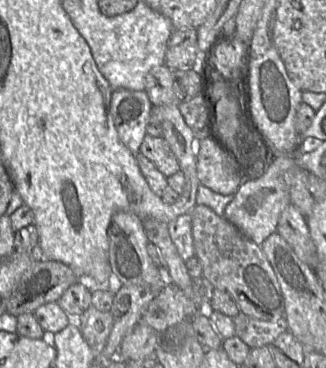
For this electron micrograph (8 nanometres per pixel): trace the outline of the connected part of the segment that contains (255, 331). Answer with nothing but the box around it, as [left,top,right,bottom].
[233,312,288,348]

